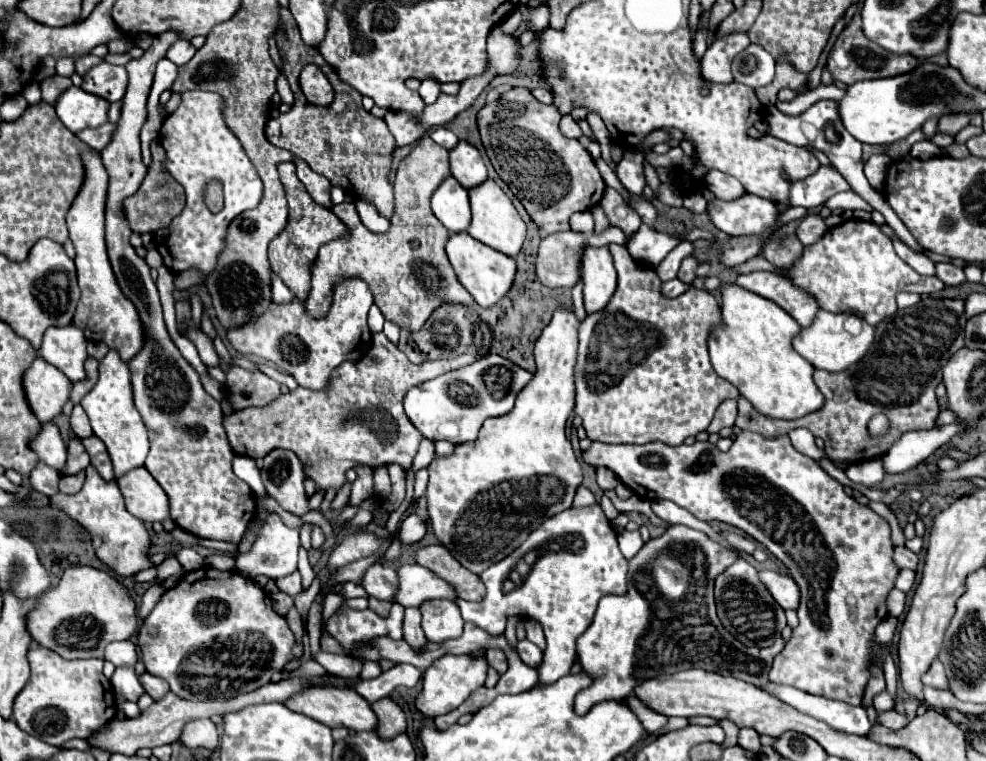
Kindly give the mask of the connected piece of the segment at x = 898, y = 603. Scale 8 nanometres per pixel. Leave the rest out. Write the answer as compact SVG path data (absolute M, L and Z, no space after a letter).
M892 591L890 595L888 595L888 611L890 611L890 615L894 615L894 617L898 617L902 611L904 611L904 607L906 607L906 593L902 593L902 591Z

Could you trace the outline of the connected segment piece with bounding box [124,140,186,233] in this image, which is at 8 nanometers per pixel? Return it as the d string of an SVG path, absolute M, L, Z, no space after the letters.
M157 140L150 143L150 151L152 162L148 175L144 179L144 183L140 185L140 189L126 199L124 203L124 211L126 217L130 221L130 227L134 233L156 233L158 229L164 229L170 225L170 221L182 213L184 205L186 205L186 195L184 195L184 187L166 171L164 163L166 163L166 155L164 155L164 147Z

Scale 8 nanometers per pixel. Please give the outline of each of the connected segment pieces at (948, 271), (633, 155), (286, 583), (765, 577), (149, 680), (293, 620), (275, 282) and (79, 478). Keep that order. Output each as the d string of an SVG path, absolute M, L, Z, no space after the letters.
M936 263L936 277L944 285L960 285L960 283L966 281L962 269L960 267L954 267L950 263Z
M626 151L622 161L618 163L620 183L634 195L642 195L642 189L646 185L642 163L644 163L644 157L638 151Z
M296 571L296 573L292 573L292 575L286 575L286 577L282 577L282 579L276 579L276 585L278 585L280 591L288 593L290 597L296 597L296 595L302 591L302 577L300 577L300 573Z
M760 571L762 583L766 583L768 591L774 595L776 603L784 609L798 609L800 605L800 589L790 575L780 575L774 571Z
M150 673L142 675L142 685L144 685L144 689L148 691L148 695L152 699L162 699L170 691L170 687L168 687L168 683L164 679L158 679L158 677L150 675Z
M293 606L287 615L285 616L287 623L295 636L295 640L298 643L302 643L303 638L303 624L302 618L298 613L295 606Z
M276 275L272 277L272 299L274 299L274 303L292 303L292 299L294 299L290 289Z
M85 471L76 475L62 476L59 481L59 491L67 495L76 494L82 489L85 481Z

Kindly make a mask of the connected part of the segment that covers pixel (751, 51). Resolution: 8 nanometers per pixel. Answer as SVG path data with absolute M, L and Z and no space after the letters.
M754 43L740 51L732 61L734 79L754 89L770 85L774 81L774 69L776 69L774 57Z

